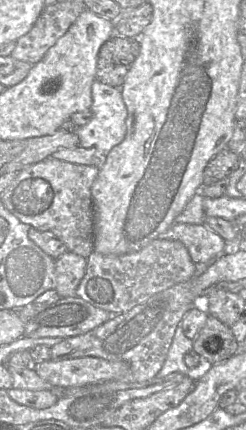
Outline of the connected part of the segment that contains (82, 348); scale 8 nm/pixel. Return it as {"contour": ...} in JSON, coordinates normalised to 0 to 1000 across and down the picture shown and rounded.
{"contour":[[[785,647],[618,686],[516,726],[459,733],[427,751],[341,777],[260,786],[203,809],[207,837],[394,830],[439,840],[504,840],[528,849],[537,888],[626,879],[679,830],[744,733],[789,712],[780,667]]]}

